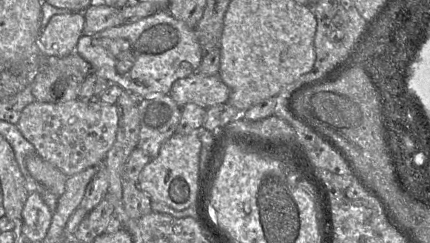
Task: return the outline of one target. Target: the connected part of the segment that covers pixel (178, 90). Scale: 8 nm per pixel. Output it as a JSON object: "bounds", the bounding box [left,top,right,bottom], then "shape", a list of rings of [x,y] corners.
{"bounds":[170,71,230,109],"shape":[[[198,71],[175,81],[170,91],[170,96],[181,108],[195,103],[208,109],[226,103],[229,95],[230,90],[219,75],[205,76]]]}

